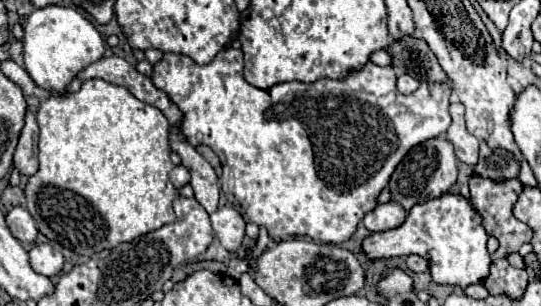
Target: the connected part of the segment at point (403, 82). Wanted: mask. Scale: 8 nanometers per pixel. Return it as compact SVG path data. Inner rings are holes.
M399 73L399 77L397 77L397 89L399 89L403 95L413 93L417 87L419 87L419 81L417 81L417 79L413 79L413 77L407 75L407 73Z

